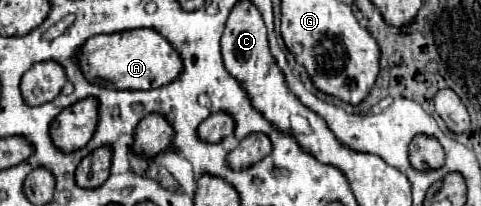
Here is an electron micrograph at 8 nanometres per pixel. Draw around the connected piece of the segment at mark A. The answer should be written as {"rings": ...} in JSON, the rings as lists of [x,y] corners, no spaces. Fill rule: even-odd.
{"rings":[[[139,28],[117,34],[91,36],[77,52],[79,70],[89,82],[113,90],[151,90],[173,82],[181,74],[181,56],[155,30]]]}

